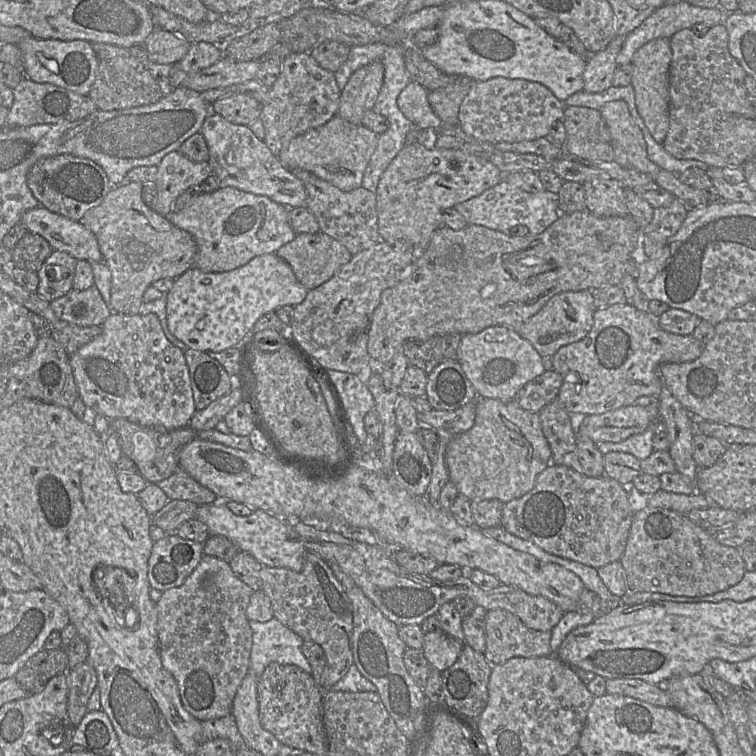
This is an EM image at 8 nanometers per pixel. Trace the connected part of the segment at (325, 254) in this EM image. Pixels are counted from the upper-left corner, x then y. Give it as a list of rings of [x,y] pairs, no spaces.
[[[321,231],[297,234],[292,241],[280,247],[276,255],[290,265],[298,281],[308,290],[328,281],[353,257],[344,245]]]

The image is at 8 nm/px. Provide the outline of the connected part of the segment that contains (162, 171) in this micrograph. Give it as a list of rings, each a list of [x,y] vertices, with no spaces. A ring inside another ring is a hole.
[[[178,150],[166,154],[157,167],[155,183],[158,193],[151,208],[161,216],[172,212],[174,201],[186,189],[200,185],[212,175],[208,161],[191,161]]]

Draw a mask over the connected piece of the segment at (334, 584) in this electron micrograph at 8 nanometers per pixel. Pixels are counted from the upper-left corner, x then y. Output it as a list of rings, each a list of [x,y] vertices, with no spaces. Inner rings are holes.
[[[307,550],[304,552],[301,571],[263,566],[260,578],[262,591],[271,600],[274,618],[304,641],[311,641],[322,647],[326,666],[321,676],[320,688],[323,691],[331,690],[354,664],[352,605],[342,584],[325,560]]]

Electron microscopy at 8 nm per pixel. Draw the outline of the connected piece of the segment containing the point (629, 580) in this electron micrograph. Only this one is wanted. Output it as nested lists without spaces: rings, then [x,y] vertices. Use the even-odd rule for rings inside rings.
[[[645,503],[637,505],[619,561],[629,590],[672,596],[712,595],[740,582],[746,572],[740,549],[722,545],[686,514],[650,507]]]

